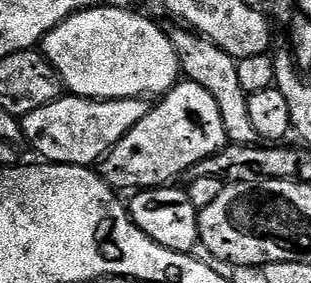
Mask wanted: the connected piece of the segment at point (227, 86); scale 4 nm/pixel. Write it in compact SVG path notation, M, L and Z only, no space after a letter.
M186 26L176 29L176 32L170 33L170 38L179 59L180 73L186 79L197 82L197 86L205 86L205 90L209 90L209 94L217 98L217 110L221 110L221 122L225 122L225 134L231 144L252 143L253 133L247 106L248 93L241 90L241 82L237 79L237 61L198 32L193 32Z

